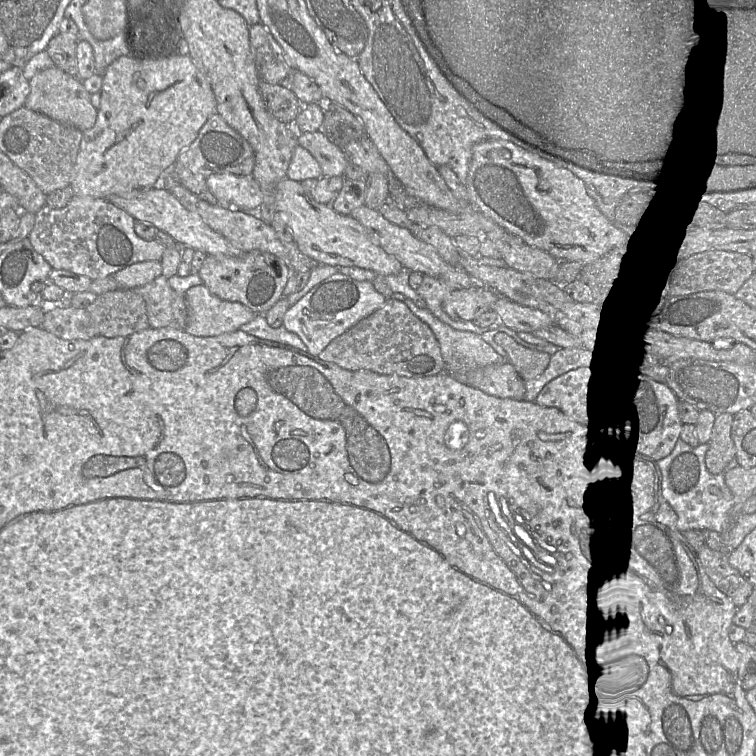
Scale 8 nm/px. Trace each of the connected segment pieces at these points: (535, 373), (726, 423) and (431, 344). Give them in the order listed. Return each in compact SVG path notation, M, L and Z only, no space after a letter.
M505 333L496 335L495 342L506 351L507 361L515 367L523 380L538 377L550 364L550 354L525 348Z
M721 413L715 415L709 448L705 455L705 466L709 473L719 474L734 458L735 445L731 438L733 415Z
M393 298L387 299L381 308L333 339L317 357L347 370L367 369L409 378L445 372L445 361L433 331L404 302Z

